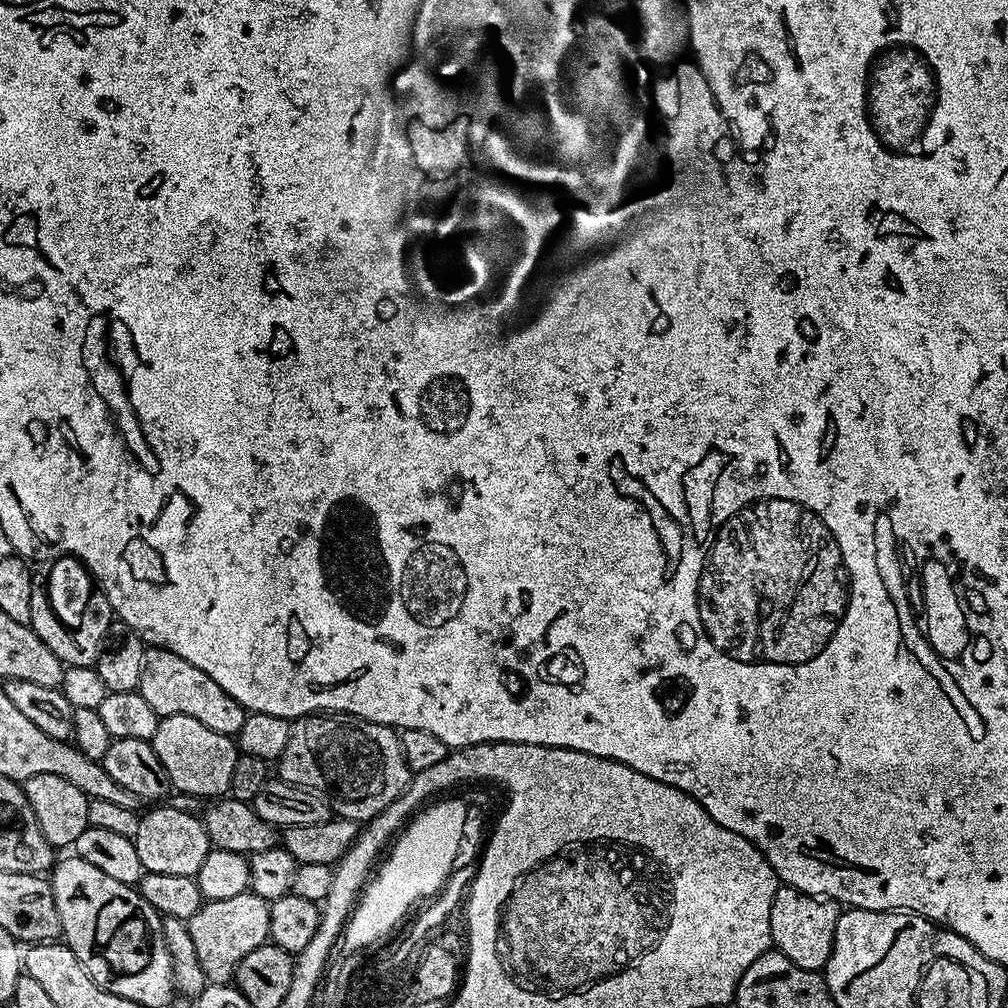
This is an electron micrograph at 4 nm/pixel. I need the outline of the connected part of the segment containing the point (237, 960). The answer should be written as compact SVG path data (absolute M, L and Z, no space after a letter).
M249 890L242 894L234 894L234 898L222 898L221 900L209 900L201 903L200 908L194 914L194 918L186 921L190 930L190 938L194 941L194 950L198 952L198 962L204 972L204 979L208 984L226 984L236 975L236 968L258 946L269 943L270 937L270 910L269 901Z

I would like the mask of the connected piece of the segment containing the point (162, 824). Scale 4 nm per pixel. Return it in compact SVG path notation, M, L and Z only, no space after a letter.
M156 806L153 812L144 812L138 822L138 834L136 835L136 849L138 858L142 862L145 872L154 874L182 874L183 876L195 877L197 870L206 862L210 851L208 831L204 829L203 819L191 812L183 812L171 806Z

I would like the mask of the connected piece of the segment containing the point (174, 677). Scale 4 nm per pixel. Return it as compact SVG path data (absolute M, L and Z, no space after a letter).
M147 647L144 652L143 676L137 688L150 708L159 717L186 714L190 718L198 718L202 726L210 726L210 730L218 730L223 736L236 737L242 730L242 722L246 710L210 678L210 674L202 674L198 666L193 666L180 658L173 651L165 648Z

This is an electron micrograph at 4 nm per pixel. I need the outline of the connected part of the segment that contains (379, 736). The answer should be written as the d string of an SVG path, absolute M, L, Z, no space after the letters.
M313 714L299 717L292 724L290 742L286 742L286 750L282 750L278 767L279 779L285 784L321 793L327 800L329 809L339 819L357 822L372 820L379 812L386 810L386 806L390 806L394 798L406 791L410 779L410 769L402 754L397 729L343 714Z

